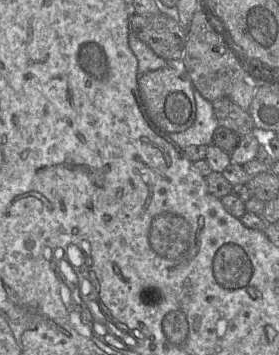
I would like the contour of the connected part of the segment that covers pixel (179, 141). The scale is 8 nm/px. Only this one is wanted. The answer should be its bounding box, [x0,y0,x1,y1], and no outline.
[168,91,219,149]

